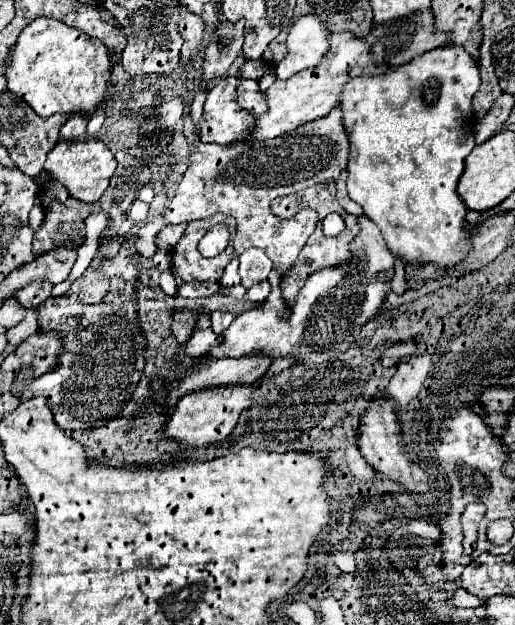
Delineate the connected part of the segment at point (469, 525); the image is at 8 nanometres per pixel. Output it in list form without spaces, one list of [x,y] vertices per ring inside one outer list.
[[[471,503],[465,507],[463,515],[461,515],[461,527],[463,527],[463,553],[469,555],[475,549],[475,541],[477,541],[477,525],[485,515],[485,507],[483,503]]]

